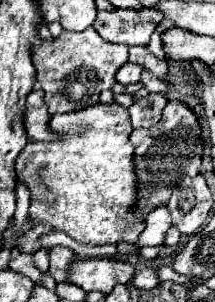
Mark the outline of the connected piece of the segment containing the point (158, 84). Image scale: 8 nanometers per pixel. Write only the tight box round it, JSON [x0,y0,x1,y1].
[141,71,169,97]

